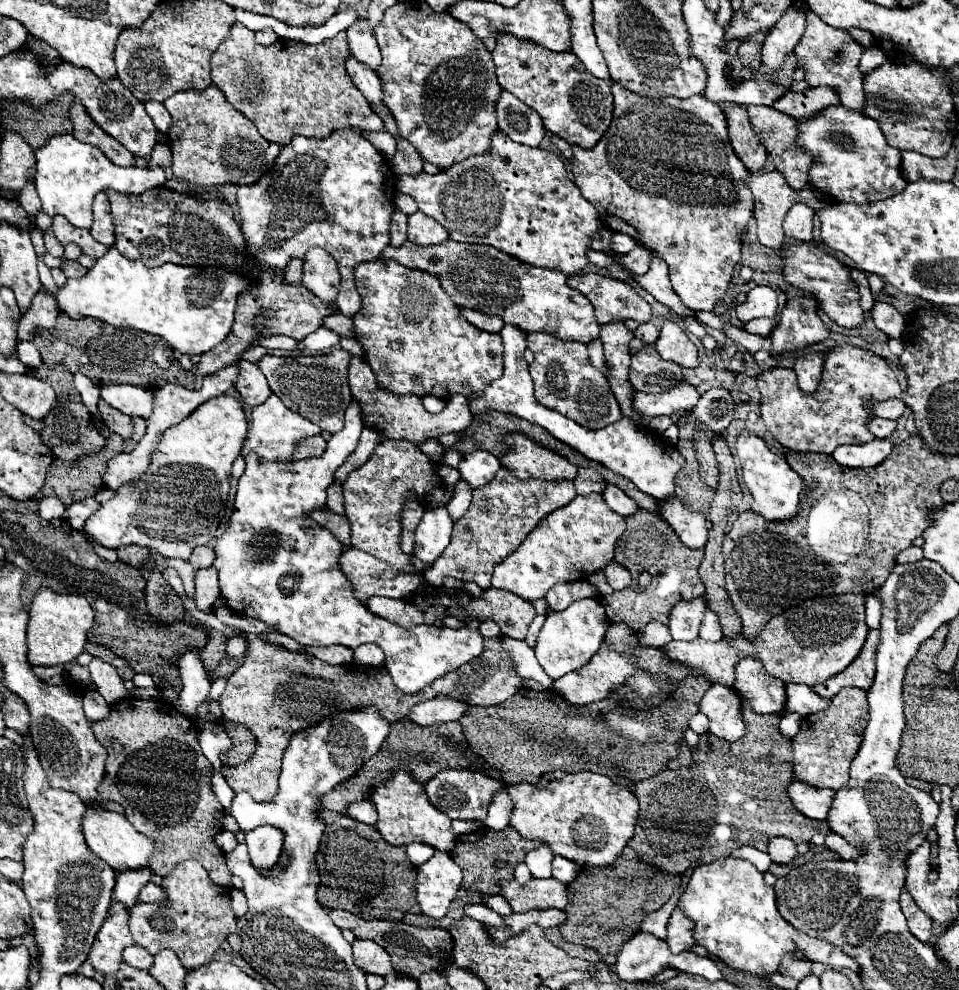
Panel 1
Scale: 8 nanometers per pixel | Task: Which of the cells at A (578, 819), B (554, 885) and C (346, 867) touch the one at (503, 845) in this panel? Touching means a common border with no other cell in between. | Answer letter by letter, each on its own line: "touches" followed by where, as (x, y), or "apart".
A: touches (519, 833)
B: touches (502, 880)
C: touches (411, 913)

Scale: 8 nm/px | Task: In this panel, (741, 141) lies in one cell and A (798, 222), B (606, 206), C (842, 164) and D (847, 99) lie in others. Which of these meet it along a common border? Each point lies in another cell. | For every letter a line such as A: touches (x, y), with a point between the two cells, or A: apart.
A: apart
B: touches (731, 146)
C: apart
D: apart

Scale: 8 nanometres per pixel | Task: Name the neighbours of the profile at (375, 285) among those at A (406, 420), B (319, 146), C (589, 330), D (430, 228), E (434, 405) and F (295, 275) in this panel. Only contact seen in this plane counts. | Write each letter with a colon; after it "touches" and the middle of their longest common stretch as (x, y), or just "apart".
A: touches (384, 387)
B: touches (355, 284)
C: touches (424, 271)
D: apart
E: touches (434, 395)
F: apart

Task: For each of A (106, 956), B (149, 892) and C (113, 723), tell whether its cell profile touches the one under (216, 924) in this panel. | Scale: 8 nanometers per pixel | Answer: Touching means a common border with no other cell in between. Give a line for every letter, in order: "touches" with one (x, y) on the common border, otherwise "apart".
A: touches (128, 926)
B: touches (155, 903)
C: touches (204, 868)

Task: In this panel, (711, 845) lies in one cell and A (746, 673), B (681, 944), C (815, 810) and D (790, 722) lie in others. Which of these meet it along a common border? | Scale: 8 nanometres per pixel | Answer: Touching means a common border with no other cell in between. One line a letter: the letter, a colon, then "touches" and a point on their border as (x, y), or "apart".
A: touches (755, 711)
B: apart
C: touches (797, 809)
D: touches (780, 731)

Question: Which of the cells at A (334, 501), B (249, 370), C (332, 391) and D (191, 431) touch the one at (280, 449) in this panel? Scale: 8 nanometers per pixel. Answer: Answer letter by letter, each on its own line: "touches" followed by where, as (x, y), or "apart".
A: apart
B: touches (263, 402)
C: touches (296, 411)
D: touches (245, 438)

